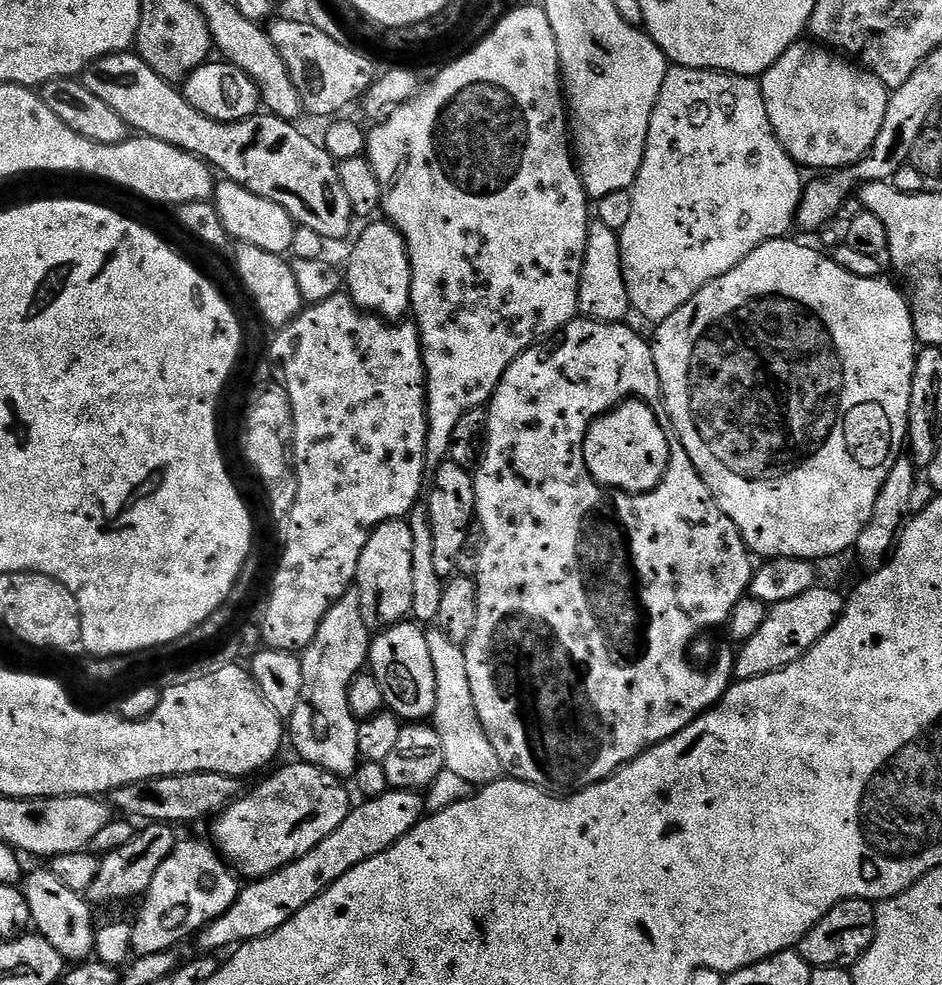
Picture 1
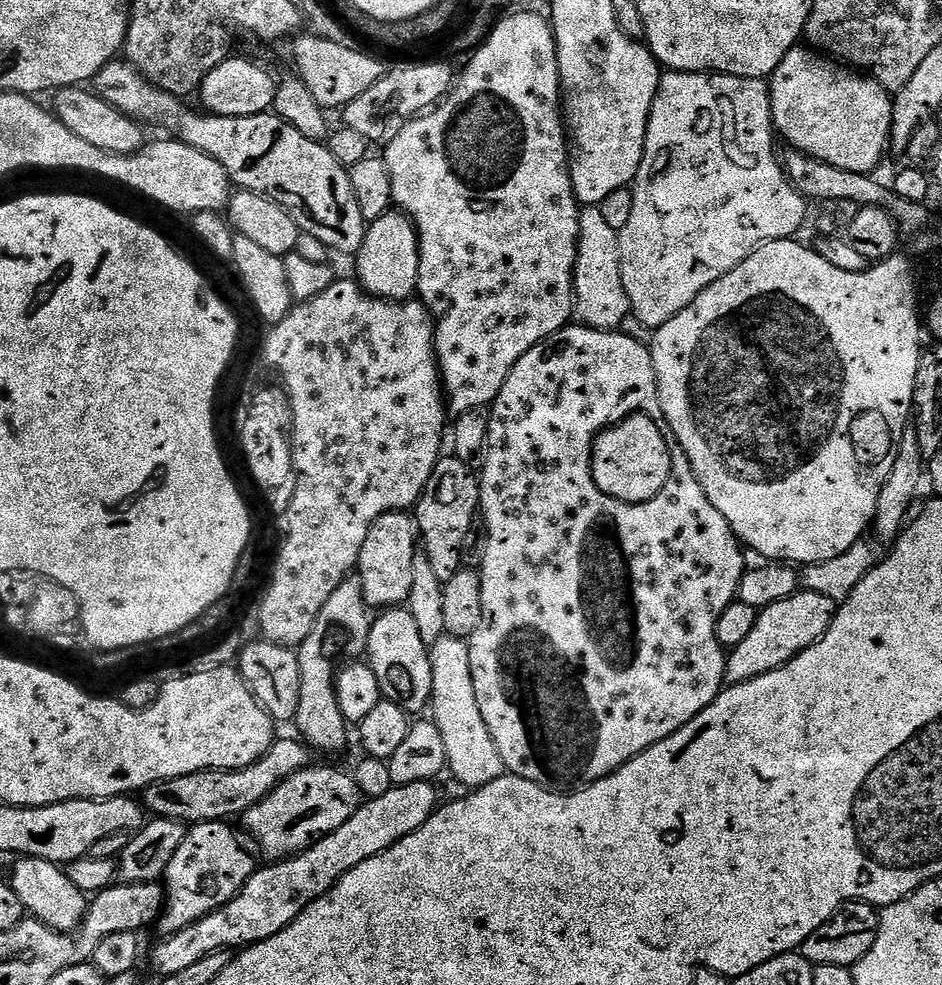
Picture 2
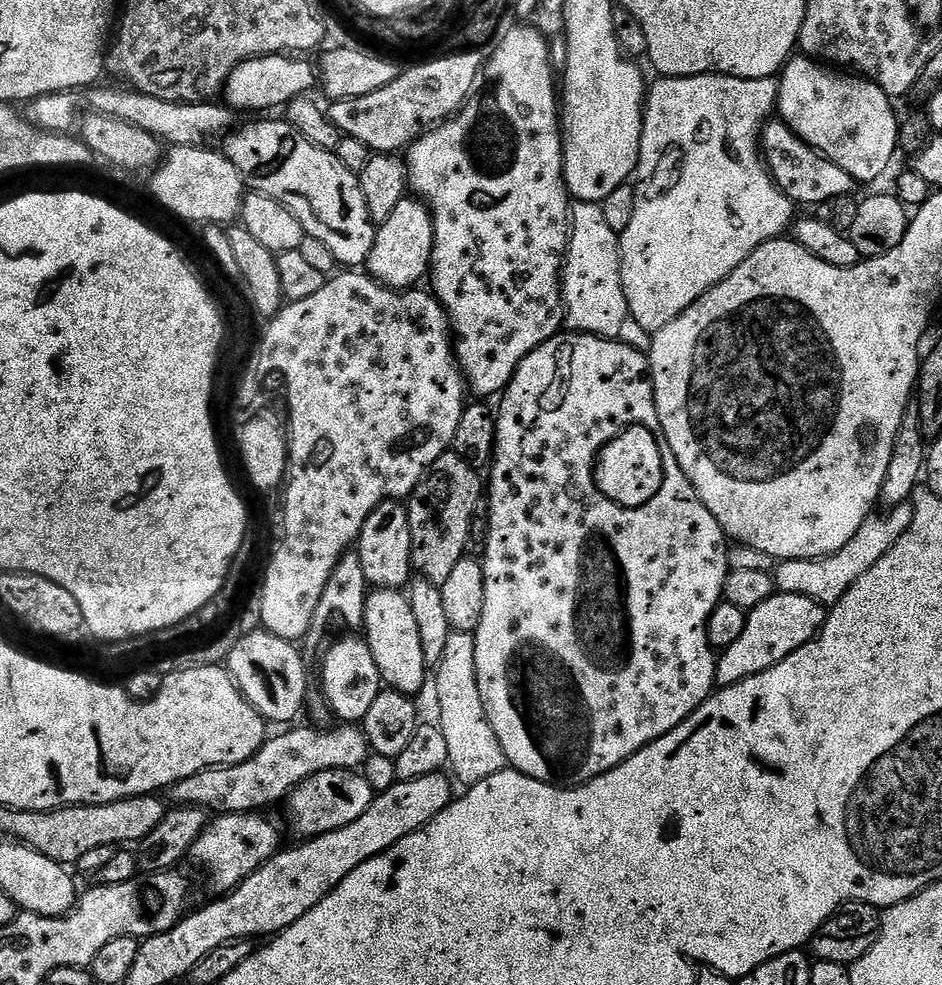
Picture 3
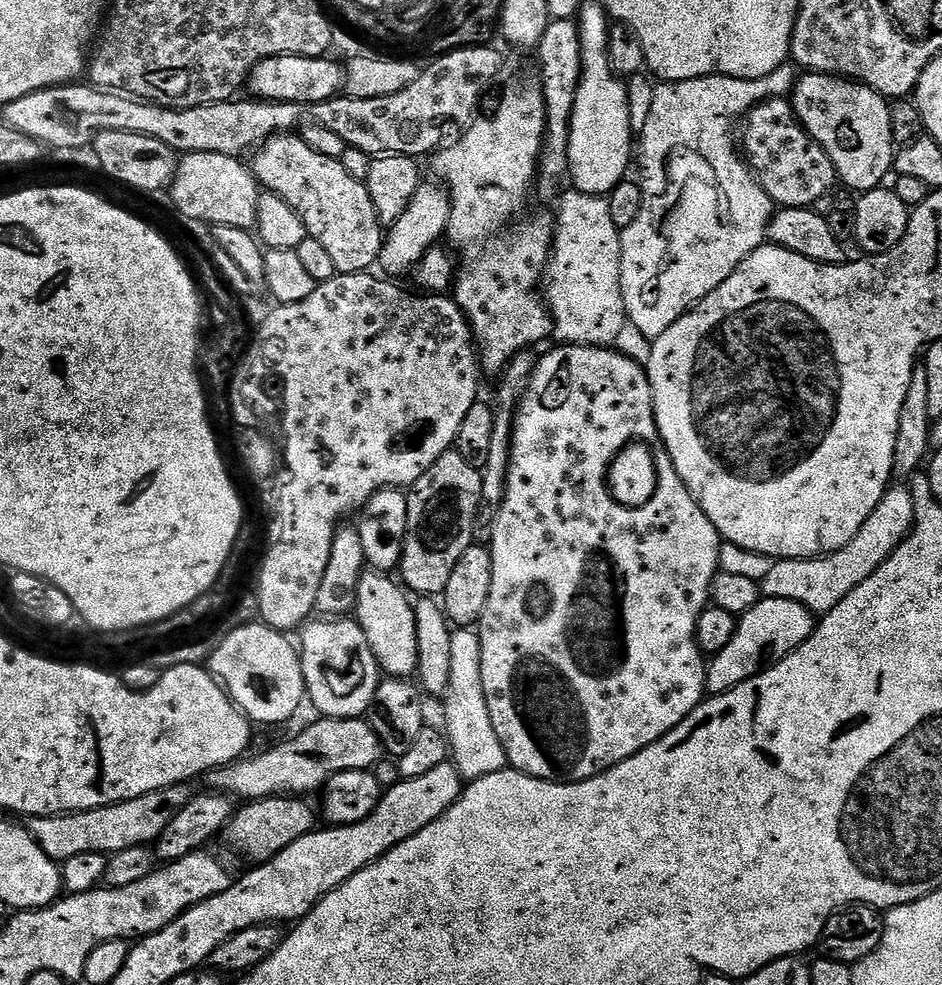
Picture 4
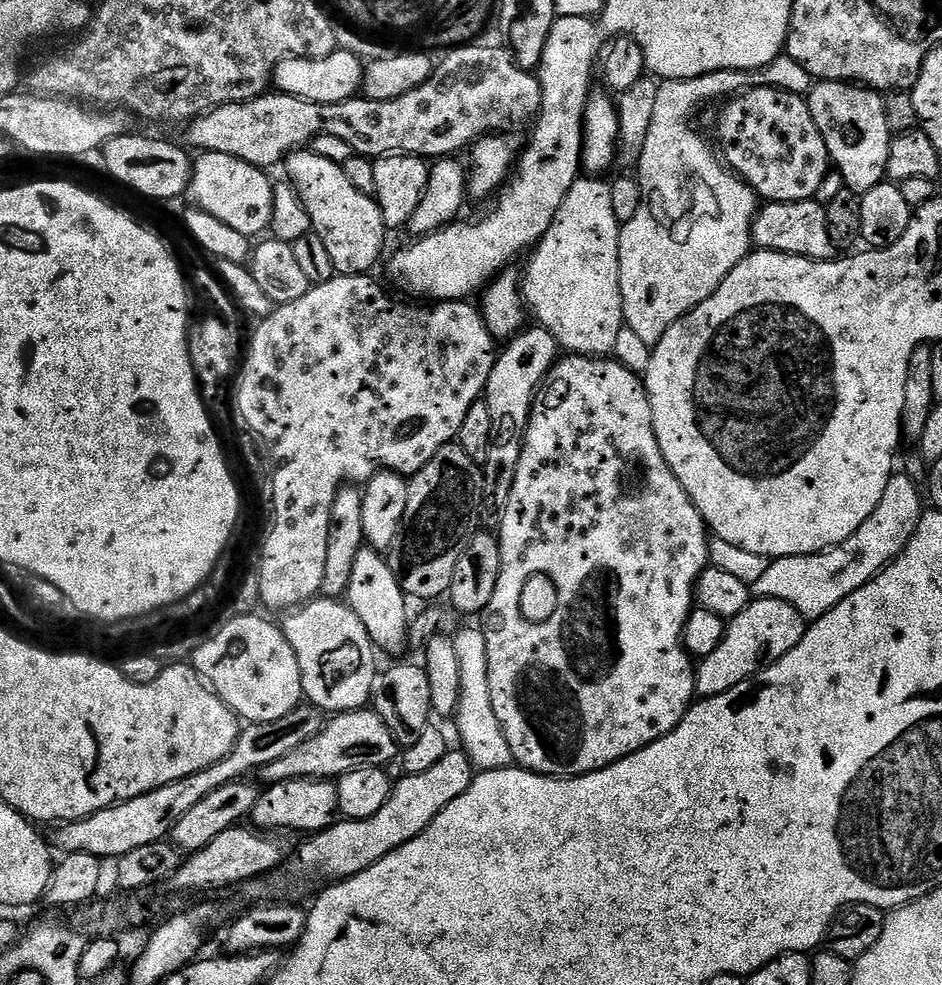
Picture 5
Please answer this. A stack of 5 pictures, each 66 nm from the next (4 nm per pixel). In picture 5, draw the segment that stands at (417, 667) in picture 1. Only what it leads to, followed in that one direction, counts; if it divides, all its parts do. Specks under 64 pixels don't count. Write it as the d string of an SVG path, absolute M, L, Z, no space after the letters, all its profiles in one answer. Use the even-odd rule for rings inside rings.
M364 547L354 562L354 574L350 574L350 586L346 593L348 607L358 614L362 626L370 634L373 645L381 653L396 648L410 636L410 615L408 616L409 597L404 595L398 578L392 573L391 563L376 549Z

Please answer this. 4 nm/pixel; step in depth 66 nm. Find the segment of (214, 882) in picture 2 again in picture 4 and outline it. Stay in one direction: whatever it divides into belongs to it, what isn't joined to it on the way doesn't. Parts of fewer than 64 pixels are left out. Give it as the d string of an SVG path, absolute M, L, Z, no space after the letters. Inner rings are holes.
M271 796L265 800L249 800L233 811L231 820L223 830L222 840L225 840L230 847L245 852L252 862L263 862L274 858L279 852L286 850L286 846L290 846L290 842L298 842L298 838L317 831L316 816L318 820L318 812L317 809L316 812L312 809L312 804L308 800L311 799L299 796Z

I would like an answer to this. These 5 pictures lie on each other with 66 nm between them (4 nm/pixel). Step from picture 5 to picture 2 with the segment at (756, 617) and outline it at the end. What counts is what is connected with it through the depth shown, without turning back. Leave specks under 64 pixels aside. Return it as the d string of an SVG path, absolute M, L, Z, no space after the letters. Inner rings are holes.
M797 590L790 598L774 602L774 606L759 609L754 630L750 630L749 636L727 653L728 665L724 671L724 678L729 685L741 684L778 670L784 664L790 663L802 650L824 637L830 622L836 616L837 601L831 600L824 590L804 591Z

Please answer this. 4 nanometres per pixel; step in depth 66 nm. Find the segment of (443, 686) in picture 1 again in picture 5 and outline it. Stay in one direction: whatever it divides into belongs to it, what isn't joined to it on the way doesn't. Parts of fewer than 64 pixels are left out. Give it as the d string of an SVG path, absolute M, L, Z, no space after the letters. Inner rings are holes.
M476 627L455 633L454 650L462 666L462 694L454 717L456 732L460 735L459 747L468 755L473 769L480 772L513 767L510 742L506 742L506 734L502 734L498 714L494 714L494 702L490 702L490 678L486 662L486 638L483 631Z

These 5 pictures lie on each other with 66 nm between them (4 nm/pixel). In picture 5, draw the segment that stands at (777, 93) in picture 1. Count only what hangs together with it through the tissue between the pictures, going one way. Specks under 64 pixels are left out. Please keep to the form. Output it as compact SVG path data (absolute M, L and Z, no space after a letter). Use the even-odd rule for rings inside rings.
M822 80L813 83L806 93L806 99L810 106L812 120L818 126L820 139L826 142L829 161L834 165L844 180L844 187L849 192L863 194L874 190L874 186L885 183L888 175L888 159L890 158L890 146L894 133L886 122L886 110L884 109L884 96L881 93L863 87L855 82L843 80Z

